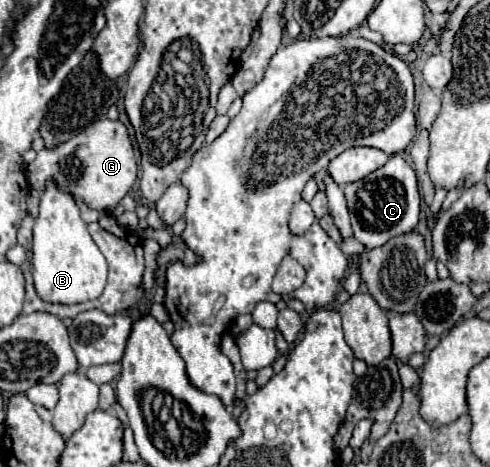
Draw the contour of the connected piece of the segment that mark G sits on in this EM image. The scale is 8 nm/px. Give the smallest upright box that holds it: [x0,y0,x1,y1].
[26,118,138,210]

